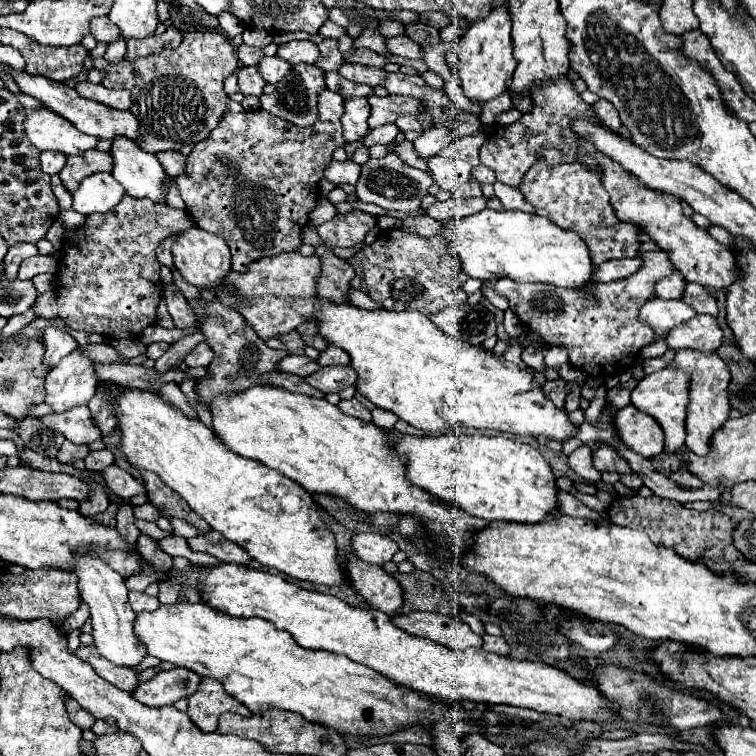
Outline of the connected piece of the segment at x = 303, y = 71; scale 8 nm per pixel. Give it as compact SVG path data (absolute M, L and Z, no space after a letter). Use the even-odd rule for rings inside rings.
M293 65L295 69L277 83L275 93L259 97L261 109L287 119L299 127L317 121L317 93L325 87L325 71L315 65Z

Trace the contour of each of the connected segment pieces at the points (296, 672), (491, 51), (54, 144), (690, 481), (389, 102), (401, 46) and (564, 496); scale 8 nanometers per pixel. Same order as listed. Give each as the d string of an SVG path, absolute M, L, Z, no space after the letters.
M175 603L175 605L161 605L153 613L139 613L135 621L135 635L139 641L149 649L149 655L159 657L161 661L169 661L173 665L185 667L195 671L197 675L207 675L225 687L225 691L241 701L251 713L261 713L269 709L285 709L303 715L311 723L327 725L329 729L337 729L345 737L385 737L399 729L409 729L421 723L433 737L433 749L443 751L457 751L459 743L475 733L473 727L455 727L455 723L469 723L475 725L477 731L497 731L497 727L505 729L507 733L517 733L525 727L525 721L519 717L505 717L493 711L485 711L479 717L471 717L461 705L445 705L439 699L431 699L429 695L421 695L413 689L401 687L391 679L383 677L381 673L359 665L345 655L335 655L329 651L309 651L299 647L287 631L275 629L273 623L265 619L241 619L231 617L227 613L215 611L205 603Z
M505 5L495 7L487 17L481 21L475 21L467 33L461 37L457 45L457 55L459 55L459 79L463 83L463 91L471 101L481 101L487 103L489 99L495 99L501 95L509 79L513 77L513 71L517 67L517 61L513 59L513 43L511 43L511 17Z
M51 109L27 111L25 133L37 149L61 151L65 155L81 155L89 149L97 149L99 143L97 137L81 133Z
M681 467L679 471L675 471L673 475L671 475L671 479L675 481L675 483L679 483L679 485L685 485L685 487L701 487L701 479L699 477L695 477L689 469L685 469L685 467Z
M387 95L387 97L369 97L371 105L371 117L369 117L369 127L381 127L385 123L395 123L397 117L403 115L413 115L419 113L423 105L419 101L413 101L413 97L403 97L403 95Z
M401 35L401 37L389 37L385 39L385 45L387 49L393 53L393 55L399 55L399 57L405 57L405 59L423 59L423 49L421 45L417 45L413 39L409 39L407 35Z
M559 489L557 493L557 499L559 499L559 505L561 505L561 511L563 515L569 515L569 517L579 517L579 519L589 519L593 523L599 523L599 521L607 521L607 513L597 513L593 509L589 509L587 505L583 505L581 501L577 501L573 495L565 493Z

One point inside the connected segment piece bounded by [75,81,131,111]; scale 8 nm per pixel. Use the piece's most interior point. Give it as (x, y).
(117, 98)

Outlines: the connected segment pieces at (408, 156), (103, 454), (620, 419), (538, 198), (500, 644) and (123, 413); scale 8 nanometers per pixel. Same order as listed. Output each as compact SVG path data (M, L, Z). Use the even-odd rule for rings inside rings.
M403 141L401 145L397 145L397 147L395 147L395 153L397 153L397 155L399 155L399 159L403 159L407 165L417 167L417 169L421 169L421 171L425 171L425 173L431 173L431 171L429 171L429 167L427 167L427 163L425 163L425 159L421 159L421 157L415 153L413 143Z
M103 449L103 451L91 451L91 453L85 457L85 469L101 473L101 471L107 469L113 461L115 461L115 457L113 457L113 453L111 453L109 449Z
M633 405L617 411L615 431L629 449L637 451L647 459L663 453L665 449L661 425L651 415L635 409Z
M539 159L523 177L521 193L525 195L525 201L535 207L537 215L547 217L561 229L579 233L579 237L587 243L595 265L611 259L639 255L639 229L631 223L621 223L615 217L609 205L609 193L601 185L601 173L587 171L581 163L563 163L551 169L545 161Z
M486 634L482 636L483 649L489 652L494 652L499 655L508 656L510 647L503 638Z
M123 387L117 399L117 409L119 427L123 431L121 445L129 463L139 469L155 471L173 491L177 491L189 503L189 507L201 519L209 523L211 529L223 533L227 539L241 545L251 555L251 559L259 561L263 567L277 569L293 579L317 585L335 587L347 579L337 559L335 537L319 517L319 507L311 499L311 493L307 493L299 483L253 459L233 453L199 419L185 417L179 409L167 405L159 393Z

